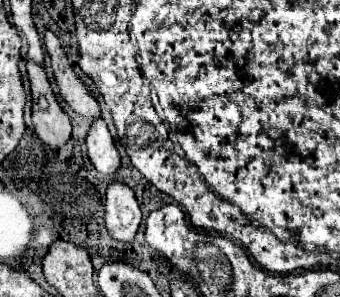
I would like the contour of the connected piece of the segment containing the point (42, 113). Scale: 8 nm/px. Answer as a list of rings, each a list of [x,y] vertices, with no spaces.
[[[28,61],[26,65],[32,89],[32,123],[34,131],[42,143],[50,147],[60,147],[70,139],[70,119],[62,109],[52,85],[48,81],[46,69]]]

